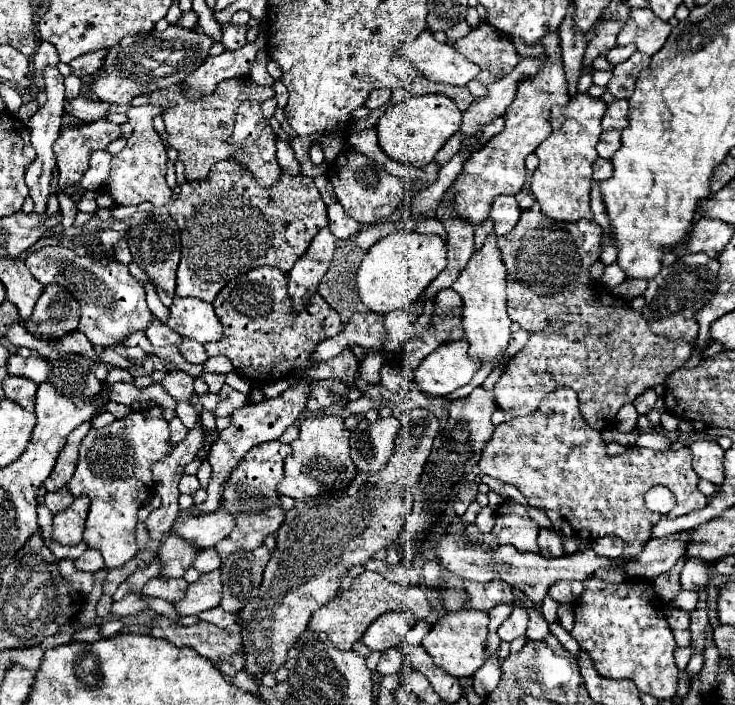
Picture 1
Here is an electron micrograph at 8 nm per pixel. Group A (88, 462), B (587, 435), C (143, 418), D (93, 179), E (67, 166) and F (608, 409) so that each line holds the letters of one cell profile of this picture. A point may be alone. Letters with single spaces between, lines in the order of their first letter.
A C
B
D
E
F

